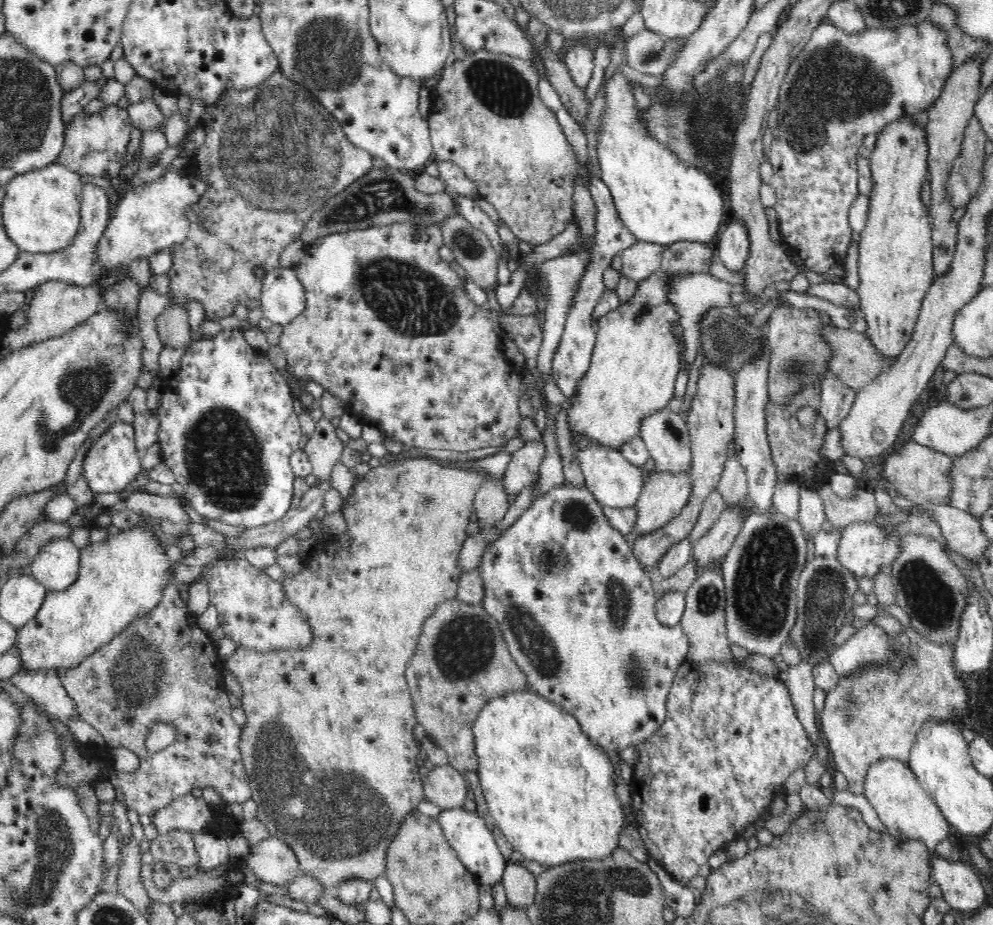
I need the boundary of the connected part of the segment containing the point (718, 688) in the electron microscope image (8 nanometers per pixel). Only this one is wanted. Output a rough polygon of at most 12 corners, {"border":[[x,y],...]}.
{"border":[[678,665],[630,810],[684,884],[814,748],[780,677]]}

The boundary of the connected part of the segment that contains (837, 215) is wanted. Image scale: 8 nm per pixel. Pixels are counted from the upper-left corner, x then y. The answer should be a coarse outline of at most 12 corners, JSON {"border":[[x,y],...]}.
{"border":[[931,18],[822,21],[779,86],[785,246],[842,268],[858,148],[932,111],[956,61]]}

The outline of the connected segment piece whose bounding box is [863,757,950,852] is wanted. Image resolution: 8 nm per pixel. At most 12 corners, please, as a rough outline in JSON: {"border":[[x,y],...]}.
{"border":[[882,757],[863,795],[886,831],[924,839],[950,826],[904,761]]}

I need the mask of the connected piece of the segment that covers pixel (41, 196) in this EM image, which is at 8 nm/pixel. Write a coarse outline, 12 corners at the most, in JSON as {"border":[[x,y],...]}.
{"border":[[56,162],[14,174],[3,227],[21,252],[81,230],[80,177]]}

